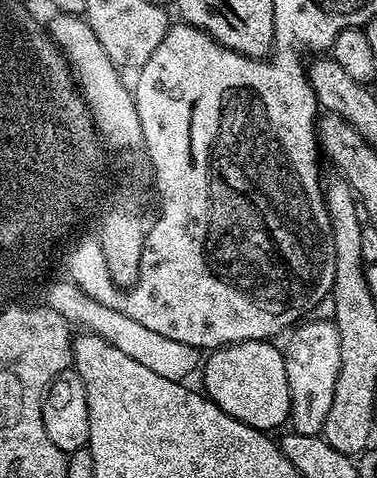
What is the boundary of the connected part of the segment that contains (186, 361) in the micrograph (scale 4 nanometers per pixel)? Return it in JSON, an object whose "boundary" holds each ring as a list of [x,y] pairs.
{"boundary":[[[52,281],[46,287],[45,303],[53,312],[61,314],[66,322],[72,323],[76,327],[83,326],[79,328],[109,340],[109,344],[113,348],[121,348],[121,352],[125,352],[125,356],[133,356],[133,360],[137,360],[137,364],[143,365],[144,368],[150,368],[152,372],[157,372],[157,376],[165,376],[165,380],[183,382],[194,370],[196,373],[201,362],[201,354],[196,347],[181,344],[181,340],[169,340],[169,336],[160,336],[159,333],[144,328],[137,320],[125,316],[125,312],[117,312],[117,308],[109,308],[105,304],[93,300],[74,282],[62,281]]]}

